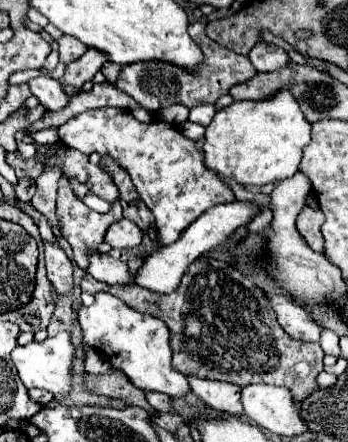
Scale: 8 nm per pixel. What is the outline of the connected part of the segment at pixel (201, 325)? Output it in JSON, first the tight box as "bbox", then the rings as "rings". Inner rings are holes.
{"bbox":[82,259,324,403],"rings":[[[196,259],[190,267],[188,273],[184,273],[182,283],[178,289],[170,295],[156,295],[150,291],[136,289],[134,285],[108,285],[100,283],[98,279],[90,277],[90,273],[84,275],[82,279],[82,291],[88,293],[98,293],[98,291],[110,291],[124,303],[132,305],[134,309],[148,313],[152,317],[162,319],[168,329],[170,329],[170,345],[174,351],[172,367],[180,371],[182,375],[196,375],[196,377],[208,377],[208,379],[218,379],[218,381],[228,381],[234,385],[248,385],[248,383],[270,383],[270,385],[282,385],[286,387],[296,403],[304,401],[308,395],[318,391],[316,375],[324,369],[322,367],[322,357],[324,351],[318,343],[304,343],[304,341],[294,341],[278,323],[276,313],[272,311],[270,299],[260,287],[256,287],[246,275],[242,275],[238,269],[234,269],[228,263],[216,261],[216,259]]]}

